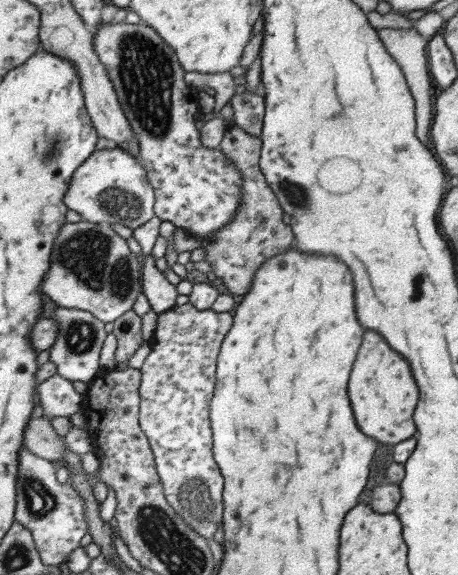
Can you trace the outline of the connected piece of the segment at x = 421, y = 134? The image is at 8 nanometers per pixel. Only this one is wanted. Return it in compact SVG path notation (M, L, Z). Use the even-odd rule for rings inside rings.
M411 28L411 31L403 31L403 47L387 45L385 49L400 67L406 86L414 99L415 135L421 145L431 151L433 147L429 141L429 123L431 123L429 89L431 85L426 58L427 42L425 37Z

